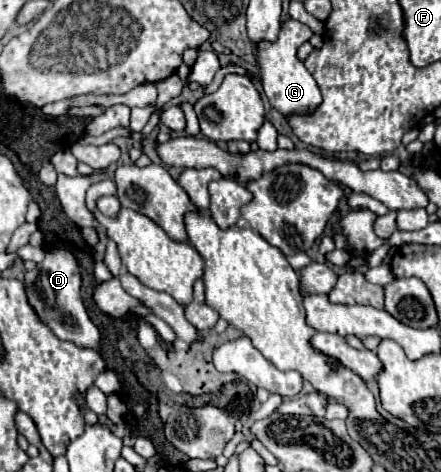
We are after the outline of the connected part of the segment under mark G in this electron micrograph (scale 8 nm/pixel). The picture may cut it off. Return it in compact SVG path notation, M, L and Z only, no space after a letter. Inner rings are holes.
M287 20L279 32L279 40L277 42L261 42L257 44L257 56L259 56L259 72L261 72L261 84L263 84L263 92L267 96L267 100L271 102L271 106L275 110L279 110L285 116L293 116L293 114L313 114L319 106L321 106L321 92L319 86L315 82L315 78L307 72L305 64L295 56L297 48L303 42L309 41L313 36L311 28L307 28L305 24L297 22L297 20Z

